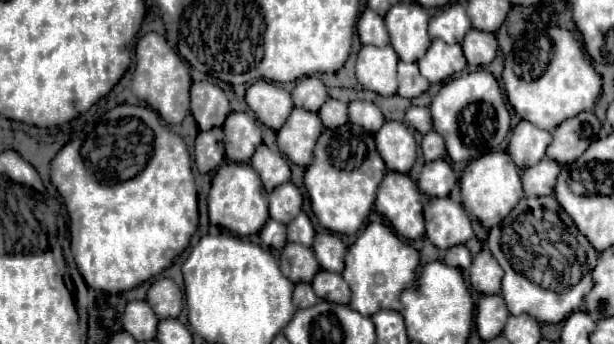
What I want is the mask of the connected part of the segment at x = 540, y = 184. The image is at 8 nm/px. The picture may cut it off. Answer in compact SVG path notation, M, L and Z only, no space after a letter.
M543 158L539 164L535 164L531 168L525 168L521 172L525 196L549 196L549 194L553 194L557 174L559 174L559 166L557 166L557 162L553 162L549 158Z

